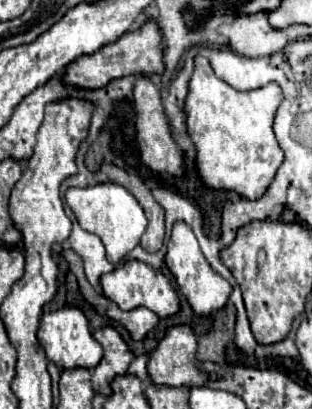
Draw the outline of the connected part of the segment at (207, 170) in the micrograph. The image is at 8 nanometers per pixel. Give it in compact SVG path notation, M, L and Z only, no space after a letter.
M202 55L196 57L190 91L186 97L188 133L196 145L196 165L204 183L212 189L236 191L246 199L258 199L266 193L278 167L284 161L272 123L282 103L282 91L276 83L252 91L236 91L212 71Z

